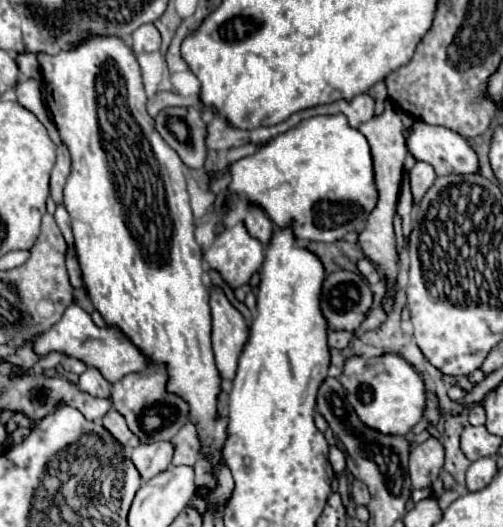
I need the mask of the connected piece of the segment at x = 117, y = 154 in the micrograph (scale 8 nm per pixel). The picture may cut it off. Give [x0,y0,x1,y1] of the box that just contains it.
[37,35,233,507]

